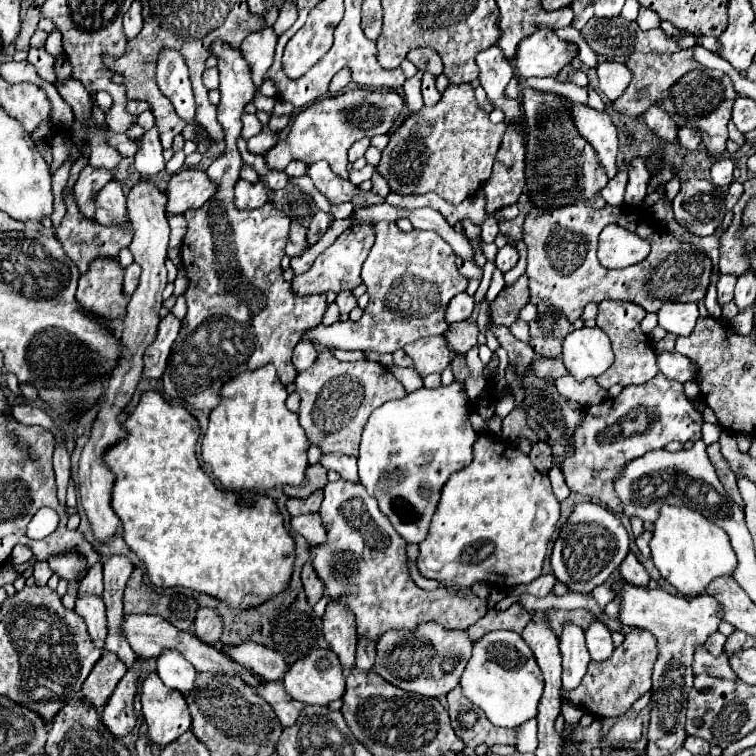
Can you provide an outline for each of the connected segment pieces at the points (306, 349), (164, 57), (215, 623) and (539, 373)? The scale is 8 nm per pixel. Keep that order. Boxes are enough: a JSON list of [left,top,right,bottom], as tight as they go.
[[292,341,318,371],[156,49,216,145],[194,607,222,645],[530,357,568,379]]

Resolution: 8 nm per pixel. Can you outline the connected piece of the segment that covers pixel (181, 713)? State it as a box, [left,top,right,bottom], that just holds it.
[142,673,190,749]

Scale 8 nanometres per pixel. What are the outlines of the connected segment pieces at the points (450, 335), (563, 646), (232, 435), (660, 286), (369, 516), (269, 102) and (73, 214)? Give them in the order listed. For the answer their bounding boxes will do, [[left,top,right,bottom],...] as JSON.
[[444,321,478,353],[560,625,590,689],[202,365,310,491],[524,203,712,321],[310,481,488,643],[252,91,276,115],[54,191,134,263]]

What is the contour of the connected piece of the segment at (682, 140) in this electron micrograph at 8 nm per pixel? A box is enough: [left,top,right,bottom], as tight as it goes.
[678,127,700,151]

